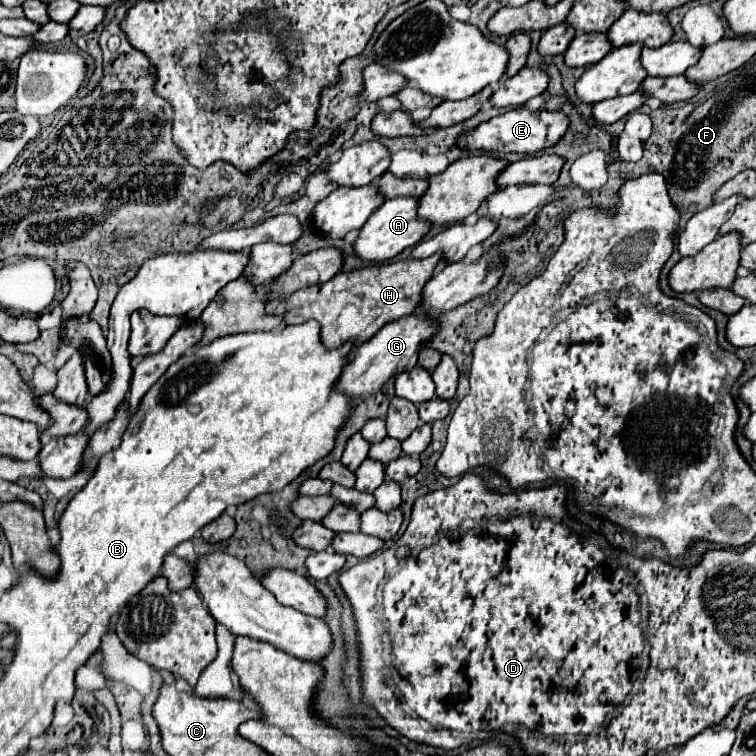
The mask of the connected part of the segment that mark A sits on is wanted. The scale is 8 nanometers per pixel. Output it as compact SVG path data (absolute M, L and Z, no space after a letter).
M401 196L401 198L385 200L385 204L379 210L375 210L375 214L361 228L361 234L355 240L355 254L369 262L385 262L395 258L405 248L419 244L433 224L429 220L419 218L417 208L419 208L419 198Z

